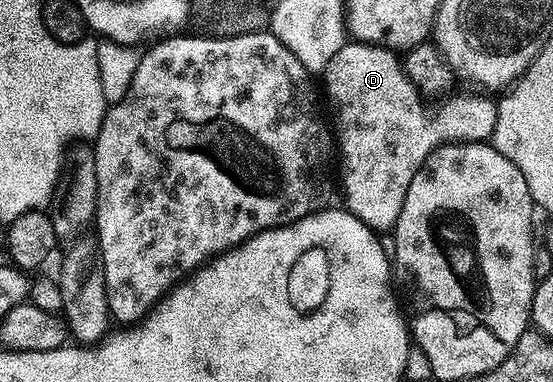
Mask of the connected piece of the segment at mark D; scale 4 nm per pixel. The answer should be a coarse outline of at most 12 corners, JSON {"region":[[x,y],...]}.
{"region":[[345,42],[322,73],[347,211],[384,234],[441,144],[484,142],[497,101],[436,120],[401,57]]}

